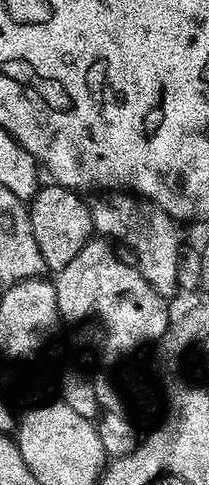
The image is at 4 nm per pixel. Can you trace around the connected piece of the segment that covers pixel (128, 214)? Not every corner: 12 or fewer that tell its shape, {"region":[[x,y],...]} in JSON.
{"region":[[127,192],[92,200],[92,227],[121,240],[159,296],[178,292],[177,221]]}

